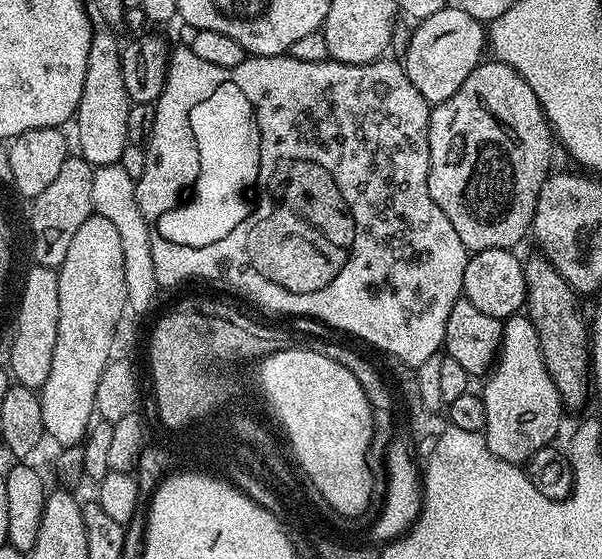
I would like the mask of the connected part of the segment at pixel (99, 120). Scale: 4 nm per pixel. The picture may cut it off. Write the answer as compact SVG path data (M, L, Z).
M98 31L92 39L92 47L88 51L88 71L84 75L84 91L80 95L76 114L77 152L95 167L119 164L124 155L124 147L128 144L128 111L132 102L124 87L123 46L118 45L117 39L110 33L113 32Z

